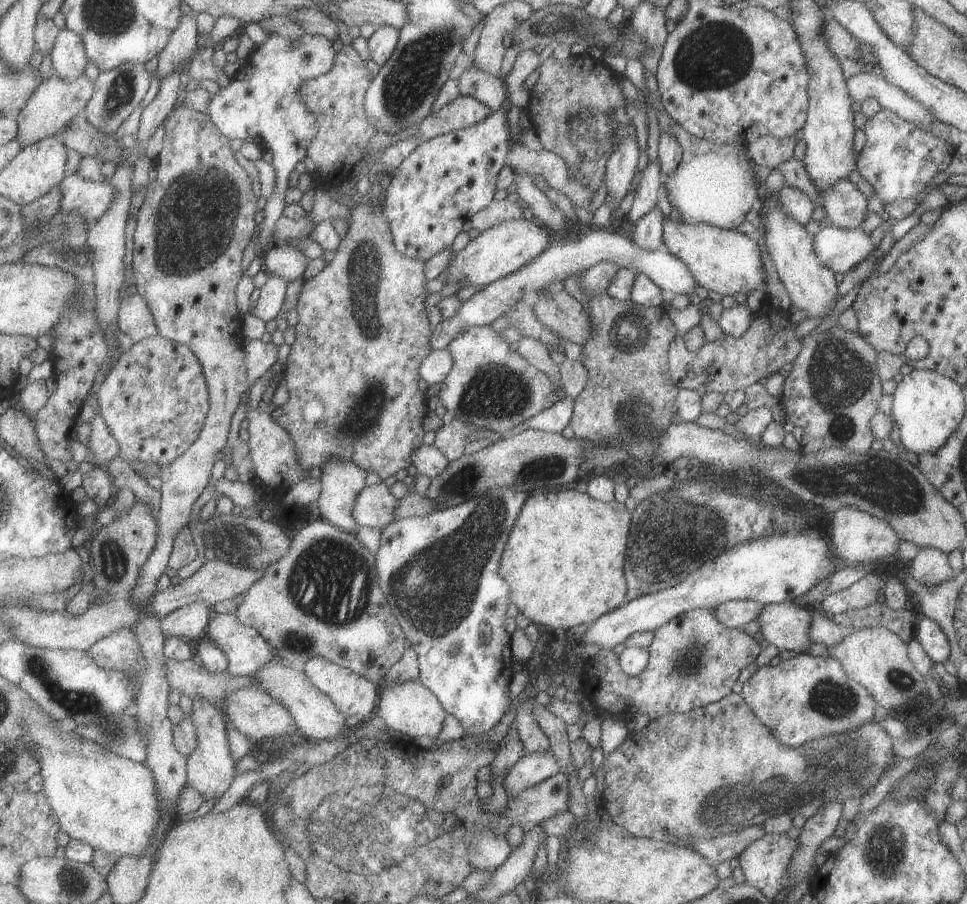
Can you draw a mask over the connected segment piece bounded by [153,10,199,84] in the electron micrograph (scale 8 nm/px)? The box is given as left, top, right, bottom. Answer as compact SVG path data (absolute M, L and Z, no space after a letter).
M186 10L181 16L179 28L173 32L170 44L160 56L155 76L160 77L160 84L167 76L175 72L177 66L187 62L195 50L199 41L199 30L197 30L197 18L191 17Z

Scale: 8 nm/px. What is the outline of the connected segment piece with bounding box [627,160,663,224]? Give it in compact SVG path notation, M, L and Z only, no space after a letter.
M657 160L647 162L643 169L642 176L635 185L635 194L631 209L627 212L627 220L635 224L639 218L643 218L657 201L657 189L663 181L660 172L660 165Z

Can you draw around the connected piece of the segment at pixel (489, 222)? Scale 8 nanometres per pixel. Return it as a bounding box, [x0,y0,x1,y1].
[468,199,522,232]

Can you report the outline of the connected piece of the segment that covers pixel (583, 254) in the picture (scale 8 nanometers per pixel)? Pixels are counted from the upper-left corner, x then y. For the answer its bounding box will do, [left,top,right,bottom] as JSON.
[429,225,697,350]

